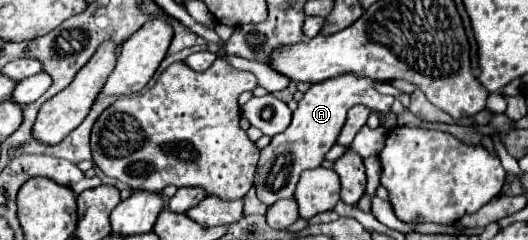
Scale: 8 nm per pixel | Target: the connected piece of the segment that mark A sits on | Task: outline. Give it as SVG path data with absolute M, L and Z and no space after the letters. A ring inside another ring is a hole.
M339 75L311 85L299 101L299 107L293 111L291 125L283 133L275 135L271 143L261 151L259 167L255 173L255 189L259 201L263 201L265 205L273 205L279 199L293 197L299 175L305 169L315 169L321 165L323 155L337 141L345 115L353 105L361 103L379 115L389 115L393 101L393 97L381 95L375 89L375 81L359 75Z

